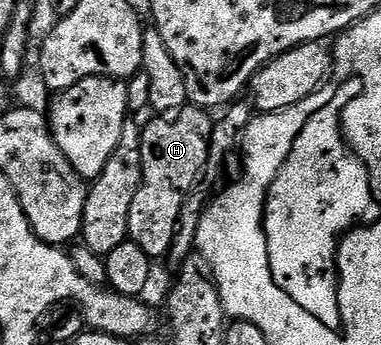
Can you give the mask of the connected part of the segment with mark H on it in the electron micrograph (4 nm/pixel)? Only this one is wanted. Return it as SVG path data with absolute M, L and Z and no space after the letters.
M188 104L170 116L152 117L152 122L142 127L143 185L137 196L133 196L133 208L129 208L127 236L152 260L166 259L170 255L181 208L196 189L199 173L204 173L213 125L212 115L207 114L210 113L204 107Z

